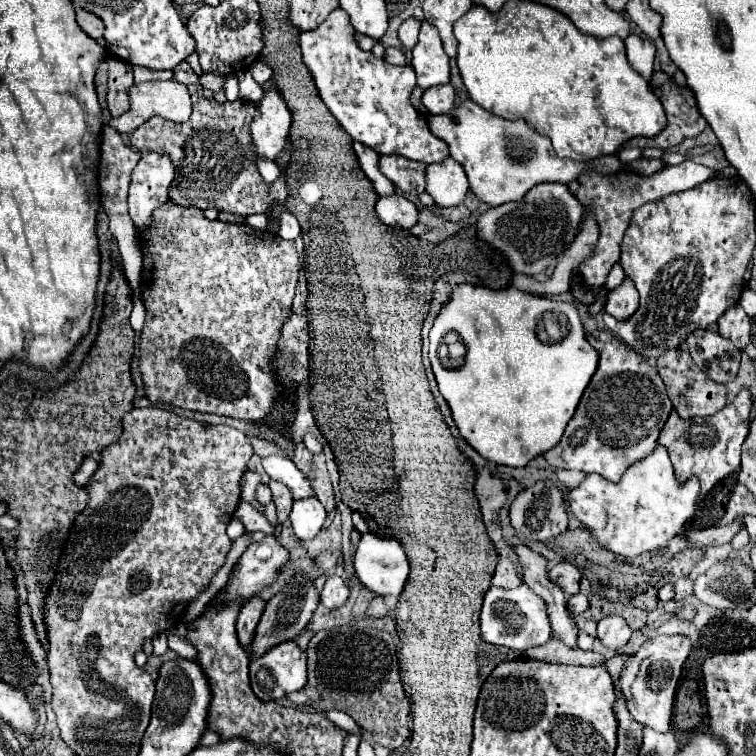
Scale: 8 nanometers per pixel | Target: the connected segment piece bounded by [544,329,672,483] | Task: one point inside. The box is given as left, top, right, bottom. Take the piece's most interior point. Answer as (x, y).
(623, 410)

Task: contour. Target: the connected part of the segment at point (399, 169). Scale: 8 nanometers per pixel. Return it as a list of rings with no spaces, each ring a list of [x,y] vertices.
[[[380,155],[378,159],[380,171],[406,195],[424,193],[424,163],[414,163],[410,159],[402,159],[400,155]]]

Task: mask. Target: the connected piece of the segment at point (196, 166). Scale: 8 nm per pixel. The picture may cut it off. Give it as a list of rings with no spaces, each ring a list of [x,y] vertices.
[[[180,63],[174,69],[174,79],[186,83],[188,93],[192,97],[194,111],[186,123],[170,123],[166,119],[152,117],[142,127],[132,133],[132,145],[140,151],[162,151],[172,157],[176,167],[176,177],[170,185],[168,197],[172,203],[182,207],[198,207],[208,209],[214,207],[226,213],[252,215],[252,213],[268,213],[274,203],[284,203],[286,189],[286,167],[292,157],[290,151],[278,155],[278,167],[282,177],[274,183],[266,183],[256,167],[256,153],[250,137],[250,123],[254,119],[256,107],[250,101],[236,99],[234,103],[216,103],[214,99],[206,99],[202,93],[202,85],[188,63]]]

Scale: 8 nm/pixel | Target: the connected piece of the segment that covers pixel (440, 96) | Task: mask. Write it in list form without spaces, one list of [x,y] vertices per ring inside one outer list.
[[[446,83],[446,85],[426,89],[424,95],[422,95],[422,103],[430,113],[444,115],[446,111],[450,111],[454,107],[454,89],[452,89],[452,85]]]

